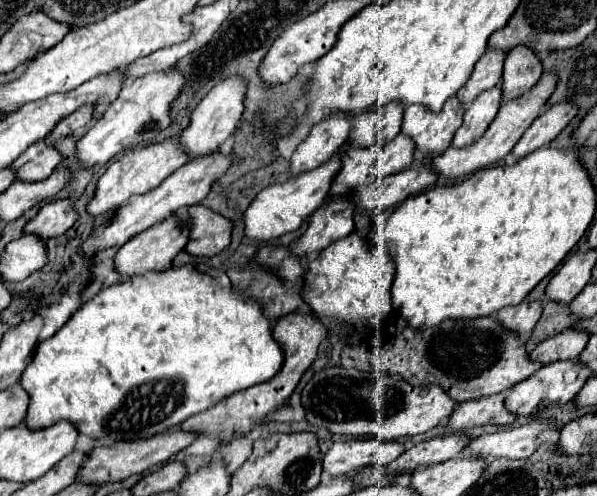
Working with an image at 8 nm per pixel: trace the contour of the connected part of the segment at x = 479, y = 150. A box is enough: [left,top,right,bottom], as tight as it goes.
[432,73,556,177]

